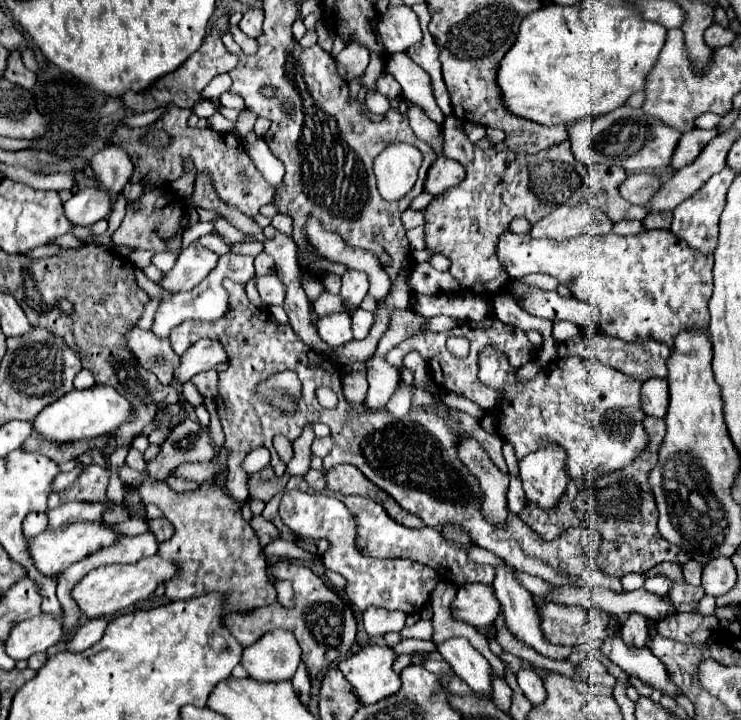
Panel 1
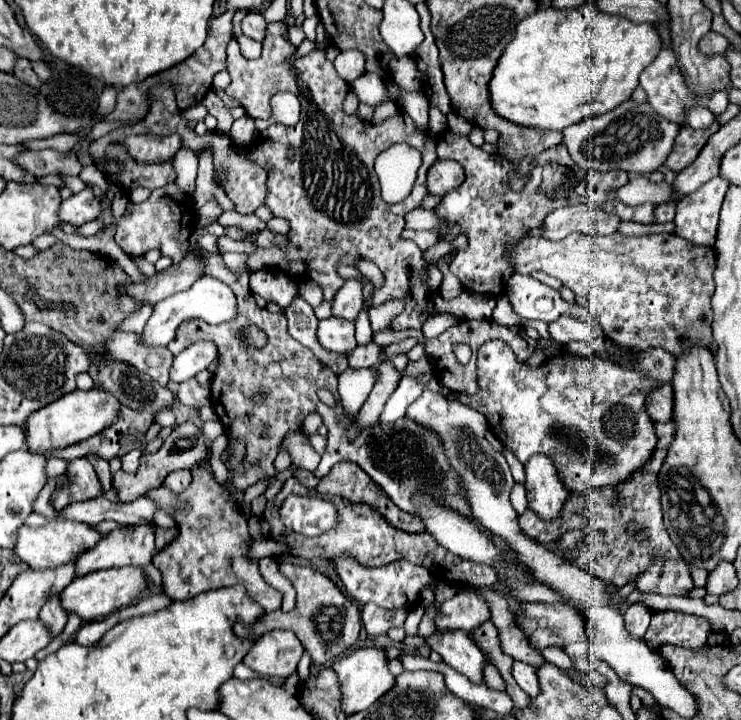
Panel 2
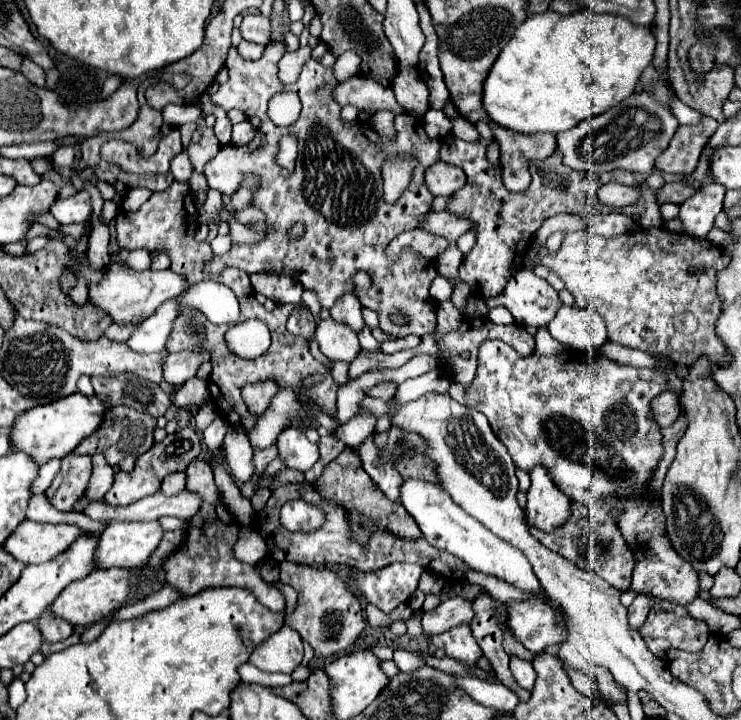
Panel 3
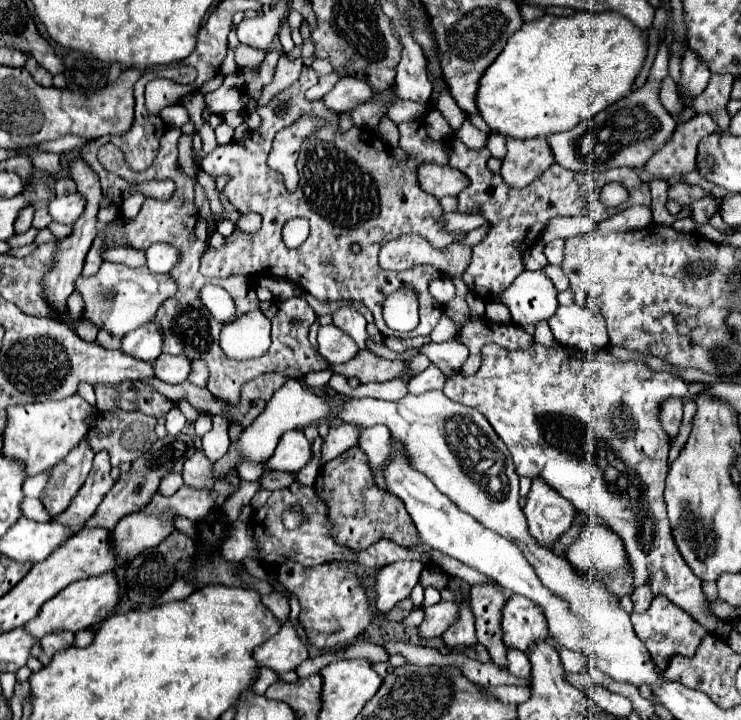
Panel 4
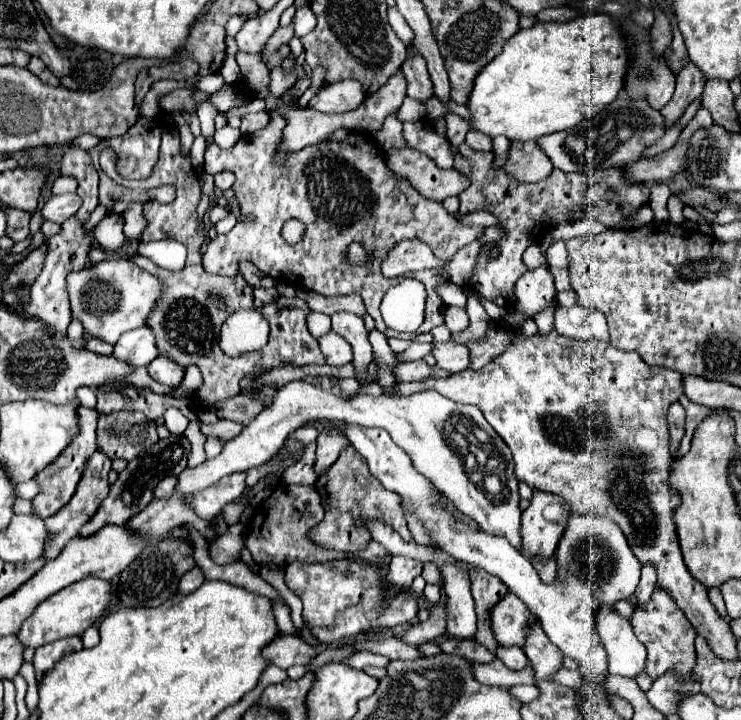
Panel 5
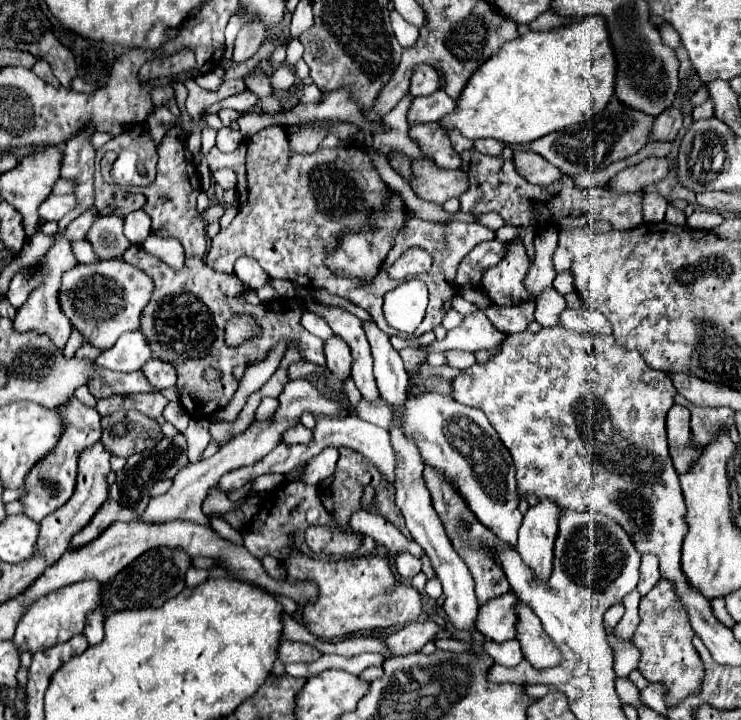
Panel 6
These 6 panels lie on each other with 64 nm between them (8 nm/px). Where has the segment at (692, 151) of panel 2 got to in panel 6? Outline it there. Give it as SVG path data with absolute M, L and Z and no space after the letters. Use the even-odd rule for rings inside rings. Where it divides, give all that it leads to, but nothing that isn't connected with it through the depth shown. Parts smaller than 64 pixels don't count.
M706 100L702 106L696 106L696 108L692 110L692 120L694 120L694 122L698 122L698 120L708 120L708 118L712 118L712 102L710 102L710 100ZM648 158L642 160L622 172L618 172L608 184L612 190L626 194L626 192L636 192L636 190L644 190L650 188L652 184L664 180L668 176L670 168L668 168L668 158Z

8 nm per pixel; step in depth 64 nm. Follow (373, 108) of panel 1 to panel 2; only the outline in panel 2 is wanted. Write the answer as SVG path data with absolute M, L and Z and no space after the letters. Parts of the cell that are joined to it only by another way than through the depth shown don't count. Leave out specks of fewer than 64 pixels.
M386 100L384 104L380 102L380 104L376 104L376 106L374 106L372 122L374 124L380 124L384 120L394 116L396 112L398 112L398 105L396 104L396 102L391 100Z

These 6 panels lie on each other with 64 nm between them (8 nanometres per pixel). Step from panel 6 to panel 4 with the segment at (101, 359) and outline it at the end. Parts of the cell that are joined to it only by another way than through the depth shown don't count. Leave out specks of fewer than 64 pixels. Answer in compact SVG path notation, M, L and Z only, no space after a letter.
M156 320L142 324L124 336L122 346L124 352L140 358L140 360L156 360L162 354L162 326Z

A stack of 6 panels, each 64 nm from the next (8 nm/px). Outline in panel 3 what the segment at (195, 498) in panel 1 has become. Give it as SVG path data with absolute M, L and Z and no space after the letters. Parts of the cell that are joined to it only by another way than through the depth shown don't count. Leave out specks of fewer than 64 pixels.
M200 456L190 462L185 473L186 489L188 492L196 492L202 502L198 514L188 520L184 544L174 554L162 560L162 570L166 572L166 584L176 588L182 596L194 596L206 588L216 588L216 586L244 586L256 596L260 604L264 604L272 612L282 612L286 606L282 592L266 584L256 566L244 564L234 556L234 544L240 534L240 524L234 520L232 512L226 508L226 504L220 498L220 490L214 484L214 476L212 476L212 466Z

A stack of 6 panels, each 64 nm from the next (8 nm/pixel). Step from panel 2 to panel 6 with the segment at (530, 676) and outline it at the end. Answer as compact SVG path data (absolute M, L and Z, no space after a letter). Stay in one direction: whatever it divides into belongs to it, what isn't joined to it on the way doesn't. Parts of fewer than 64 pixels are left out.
M508 640L508 642L504 642L504 644L488 642L488 644L484 644L484 650L486 650L486 654L492 656L498 664L508 666L508 668L514 668L514 666L518 666L518 664L524 660L518 640Z

